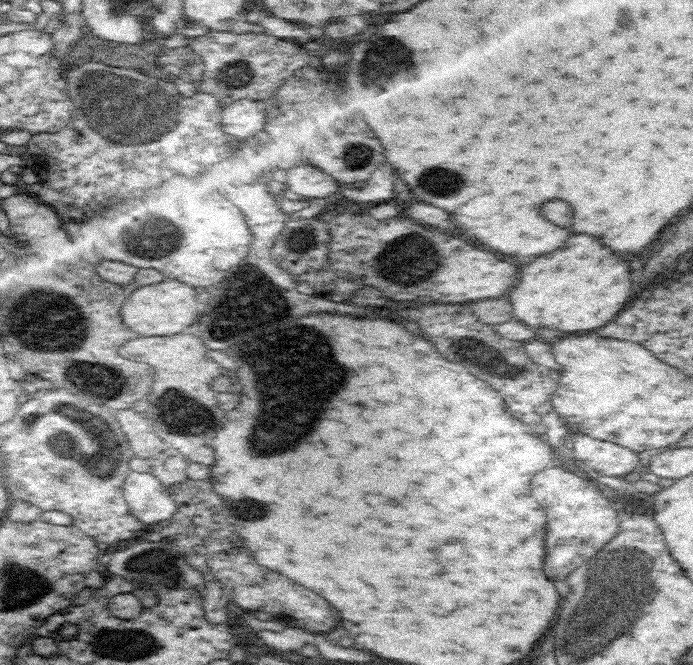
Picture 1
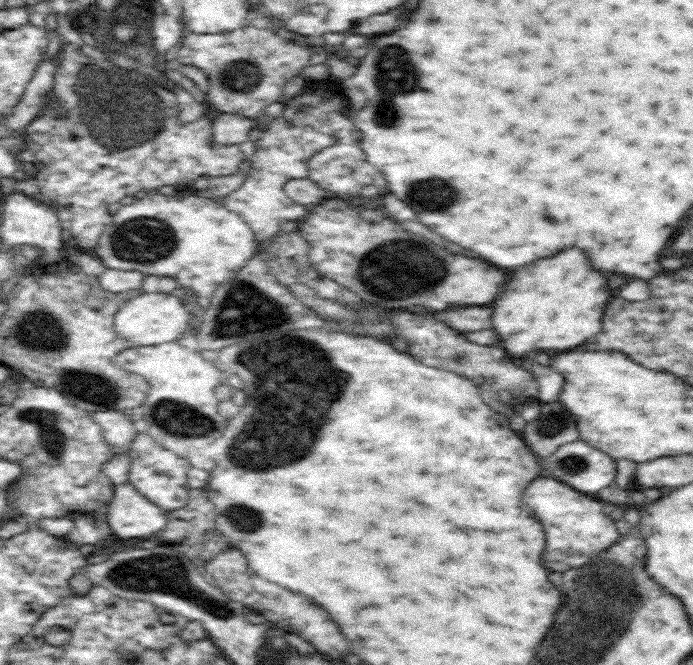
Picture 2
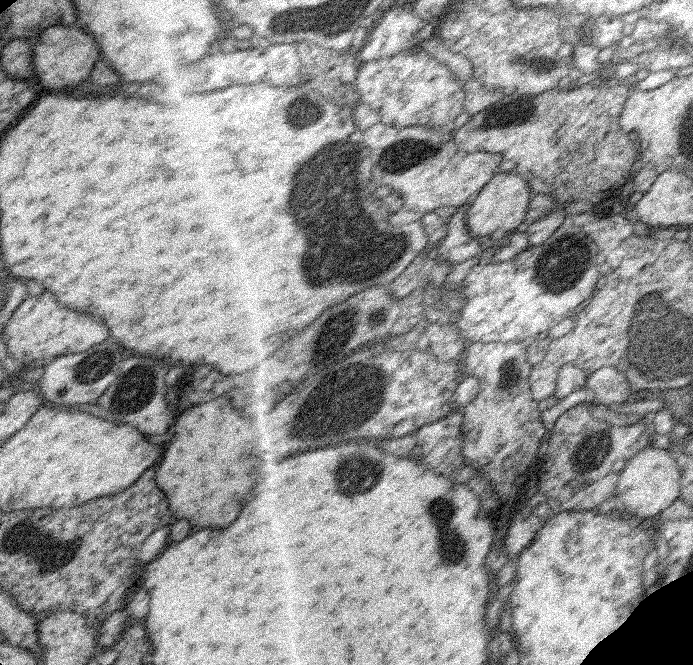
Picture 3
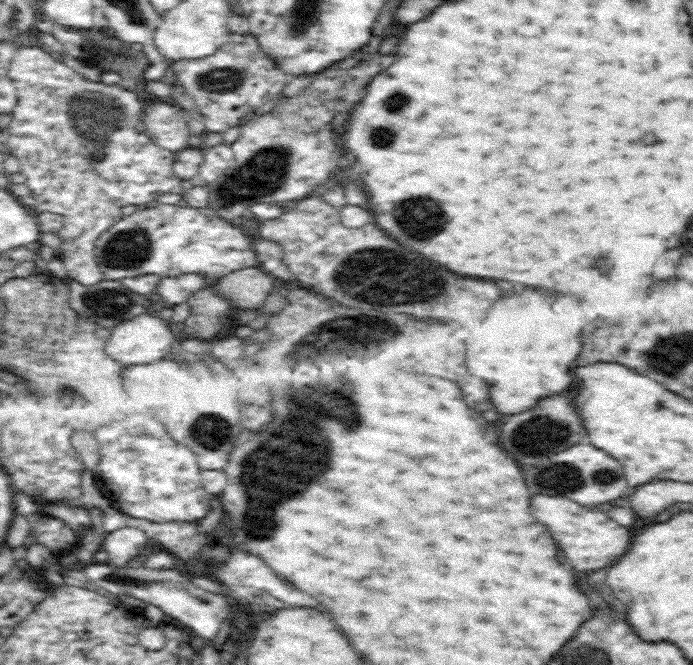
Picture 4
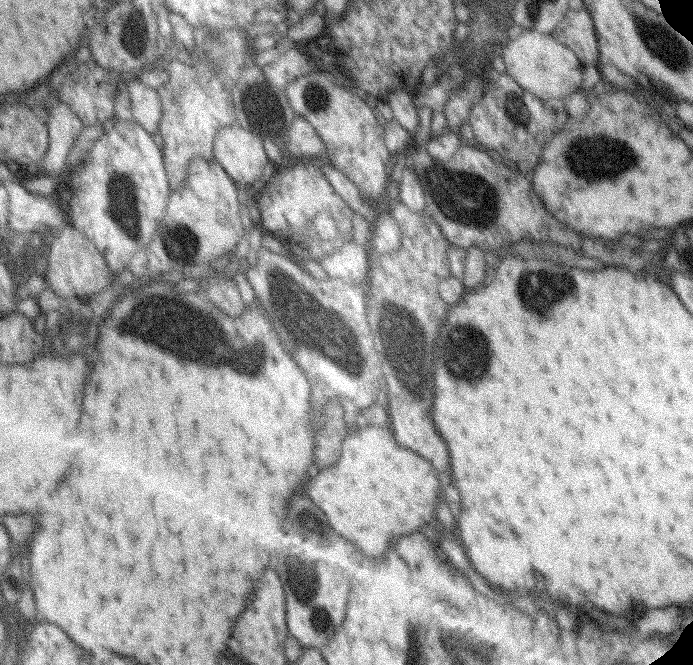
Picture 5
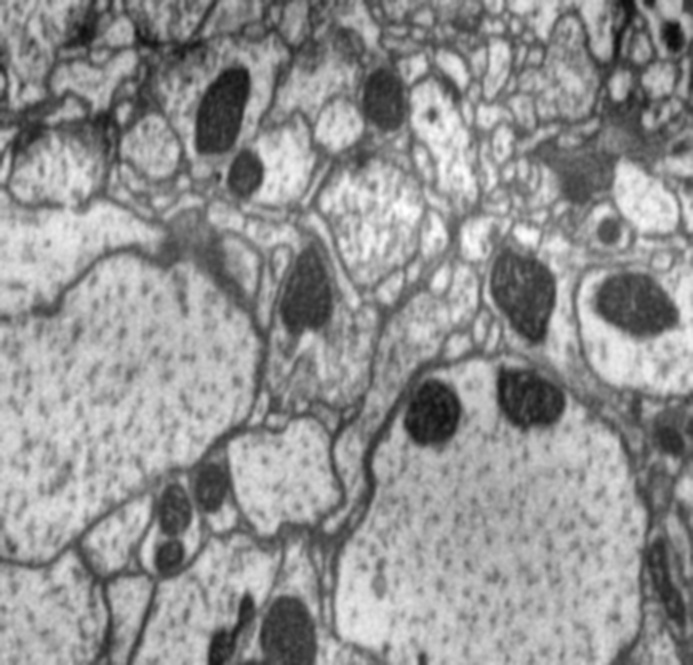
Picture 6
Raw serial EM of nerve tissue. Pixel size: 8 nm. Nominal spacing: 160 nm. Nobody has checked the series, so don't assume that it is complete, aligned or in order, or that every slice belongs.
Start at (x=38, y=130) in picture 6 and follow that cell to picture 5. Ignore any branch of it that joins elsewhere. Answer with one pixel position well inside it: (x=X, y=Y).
(x=11, y=340)

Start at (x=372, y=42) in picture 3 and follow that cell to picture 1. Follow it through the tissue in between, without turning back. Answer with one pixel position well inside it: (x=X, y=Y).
(x=146, y=499)

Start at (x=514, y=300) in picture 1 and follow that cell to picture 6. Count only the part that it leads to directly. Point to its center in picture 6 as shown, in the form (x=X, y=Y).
(x=280, y=478)

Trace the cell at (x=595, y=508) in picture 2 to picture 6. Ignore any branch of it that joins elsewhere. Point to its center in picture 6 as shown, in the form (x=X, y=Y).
(x=107, y=545)

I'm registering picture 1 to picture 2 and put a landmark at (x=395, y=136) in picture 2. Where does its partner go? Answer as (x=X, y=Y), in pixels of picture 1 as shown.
(x=401, y=133)

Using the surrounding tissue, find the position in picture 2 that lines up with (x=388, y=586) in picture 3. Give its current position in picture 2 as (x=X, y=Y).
(x=477, y=100)

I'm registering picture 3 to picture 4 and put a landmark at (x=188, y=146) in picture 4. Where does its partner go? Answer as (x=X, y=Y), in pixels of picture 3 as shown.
(x=579, y=375)

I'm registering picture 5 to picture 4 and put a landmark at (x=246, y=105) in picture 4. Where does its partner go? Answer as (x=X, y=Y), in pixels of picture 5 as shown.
(x=508, y=149)

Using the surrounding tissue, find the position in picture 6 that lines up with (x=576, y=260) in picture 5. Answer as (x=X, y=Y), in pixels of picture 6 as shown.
(x=586, y=392)

